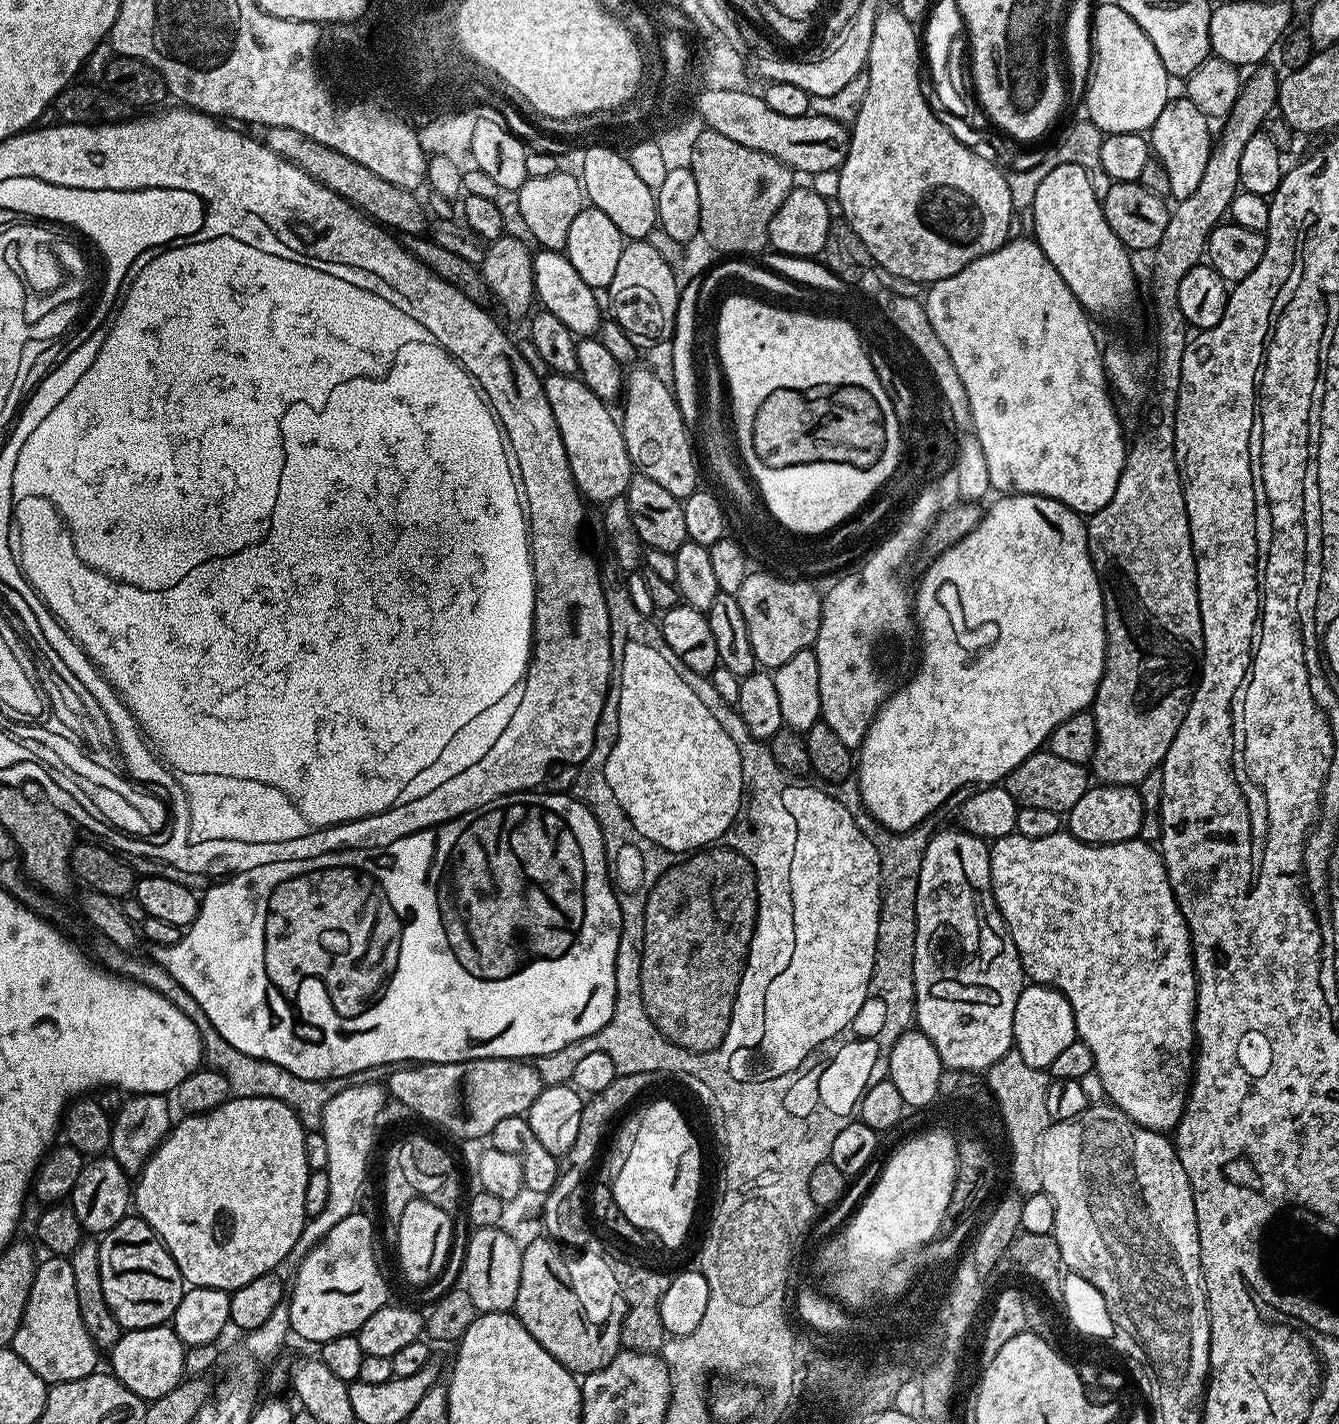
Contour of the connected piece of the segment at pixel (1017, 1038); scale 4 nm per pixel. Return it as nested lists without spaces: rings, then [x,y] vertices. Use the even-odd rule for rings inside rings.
[[[1029,983],[1021,988],[1014,1006],[1012,1039],[1014,1051],[1022,1054],[1022,1062],[1026,1062],[1026,1066],[1047,1070],[1050,1062],[1058,1058],[1059,1052],[1078,1039],[1076,1023],[1072,1020],[1072,1010],[1067,1000],[1056,989],[1045,988],[1043,984]]]

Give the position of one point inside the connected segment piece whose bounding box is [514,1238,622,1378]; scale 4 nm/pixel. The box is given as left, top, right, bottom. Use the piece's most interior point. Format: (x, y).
(547, 1312)

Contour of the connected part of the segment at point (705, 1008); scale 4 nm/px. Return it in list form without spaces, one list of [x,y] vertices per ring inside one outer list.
[[[708,852],[708,856],[696,856],[696,860],[688,860],[684,868],[676,868],[676,872],[668,872],[664,880],[660,880],[660,888],[652,892],[652,904],[648,904],[648,944],[644,944],[644,1004],[648,1004],[648,1012],[652,1012],[652,1020],[676,1040],[676,1044],[684,1044],[684,1048],[712,1048],[712,1044],[720,1044],[720,1036],[724,1036],[724,1028],[728,1028],[728,1004],[732,1004],[732,992],[736,992],[736,980],[740,980],[740,972],[744,972],[744,964],[740,964],[740,952],[744,952],[744,940],[752,936],[752,868],[744,868],[744,860],[740,856],[732,856],[732,852]]]

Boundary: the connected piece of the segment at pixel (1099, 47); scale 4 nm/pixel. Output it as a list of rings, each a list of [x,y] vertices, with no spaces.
[[[1114,2],[1108,4],[1096,4],[1092,18],[1092,47],[1094,49],[1094,59],[1090,69],[1086,91],[1082,99],[1088,107],[1087,119],[1093,120],[1105,134],[1114,132],[1138,132],[1147,133],[1153,122],[1162,114],[1162,110],[1168,105],[1170,93],[1168,93],[1168,83],[1170,77],[1166,66],[1162,66],[1162,58],[1158,58],[1158,50],[1154,50],[1154,42]]]

